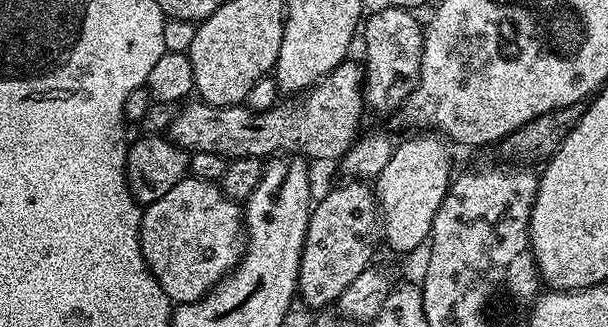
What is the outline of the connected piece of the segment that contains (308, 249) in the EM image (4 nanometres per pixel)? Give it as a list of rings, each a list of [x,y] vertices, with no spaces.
[[[348,179],[343,183],[345,185],[330,190],[321,201],[319,198],[308,214],[296,288],[299,300],[304,300],[315,311],[335,306],[342,291],[373,264],[376,241],[378,245],[382,233],[373,186],[359,179]]]

